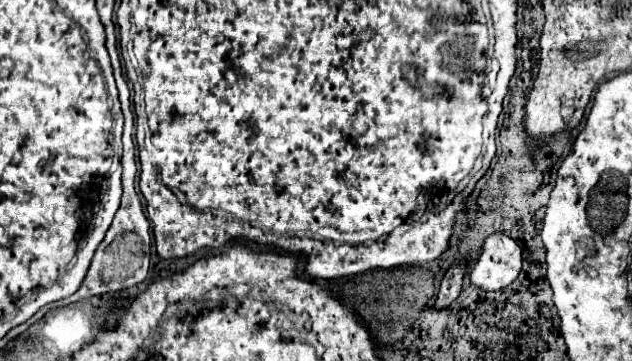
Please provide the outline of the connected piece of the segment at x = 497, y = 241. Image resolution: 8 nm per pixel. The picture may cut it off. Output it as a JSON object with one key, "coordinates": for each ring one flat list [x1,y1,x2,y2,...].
{"coordinates":[[503,232,487,236,483,250,469,274,471,286,479,290,501,290,521,272,521,246]]}

